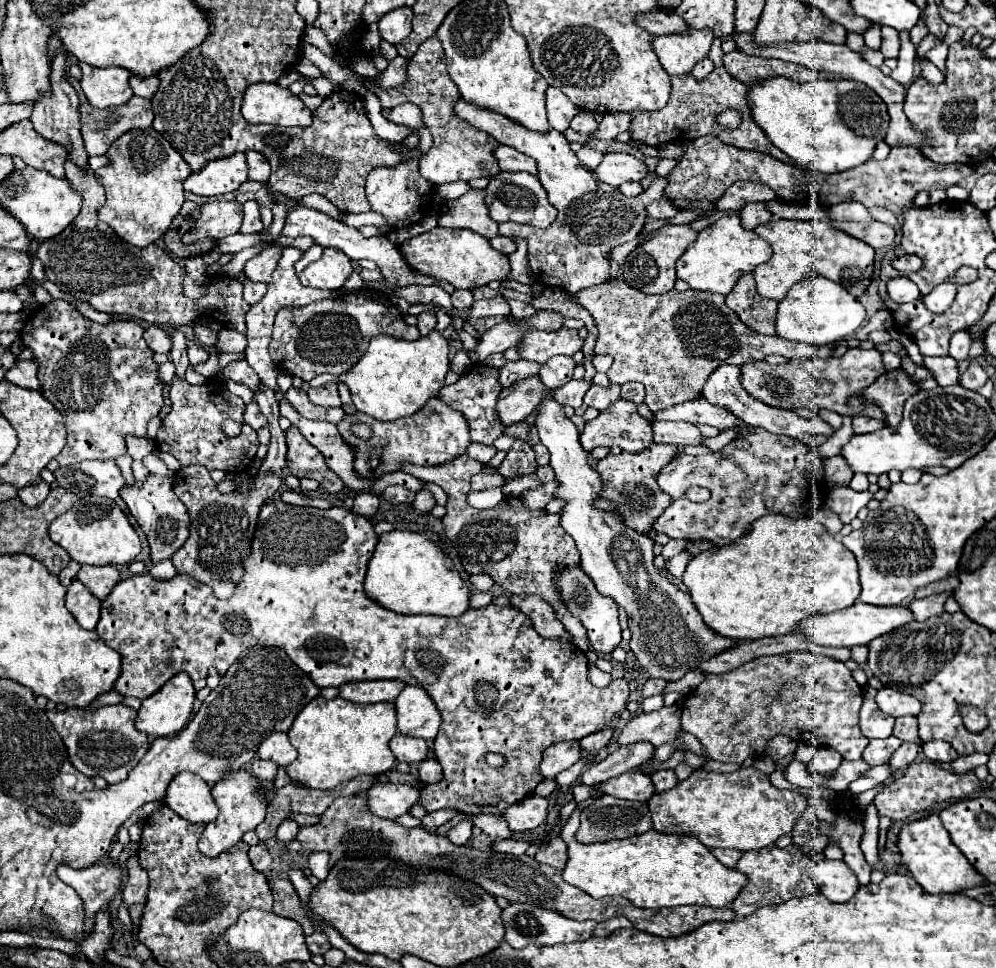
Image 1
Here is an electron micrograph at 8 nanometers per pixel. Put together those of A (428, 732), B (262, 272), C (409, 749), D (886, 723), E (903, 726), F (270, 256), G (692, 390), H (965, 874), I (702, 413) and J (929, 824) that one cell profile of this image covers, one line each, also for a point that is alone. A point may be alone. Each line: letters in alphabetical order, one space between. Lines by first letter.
A
B F
C
D
E
G
H J
I

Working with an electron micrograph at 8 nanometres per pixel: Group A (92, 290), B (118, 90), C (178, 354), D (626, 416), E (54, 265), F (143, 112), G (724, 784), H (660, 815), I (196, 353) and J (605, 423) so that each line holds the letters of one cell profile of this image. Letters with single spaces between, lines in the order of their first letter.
A E
B
C
D J
F
G H
I

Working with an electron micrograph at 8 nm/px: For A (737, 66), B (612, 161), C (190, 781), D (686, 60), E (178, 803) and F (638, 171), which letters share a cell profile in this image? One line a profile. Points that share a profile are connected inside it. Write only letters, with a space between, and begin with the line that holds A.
A
B F
C E
D

